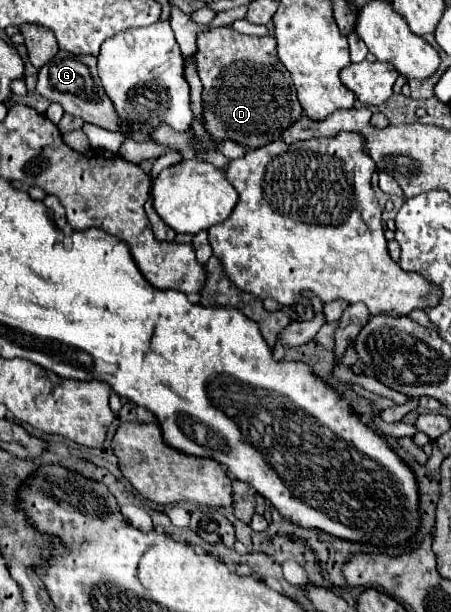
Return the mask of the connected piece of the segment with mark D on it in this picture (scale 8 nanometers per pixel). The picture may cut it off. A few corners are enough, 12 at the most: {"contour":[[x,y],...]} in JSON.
{"contour":[[197,35],[201,125],[257,149],[301,117],[275,37]]}

